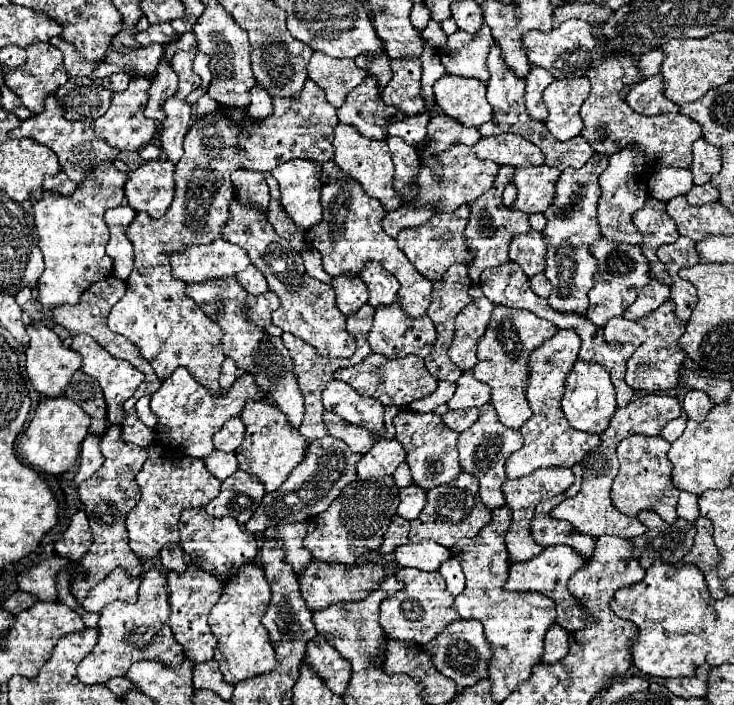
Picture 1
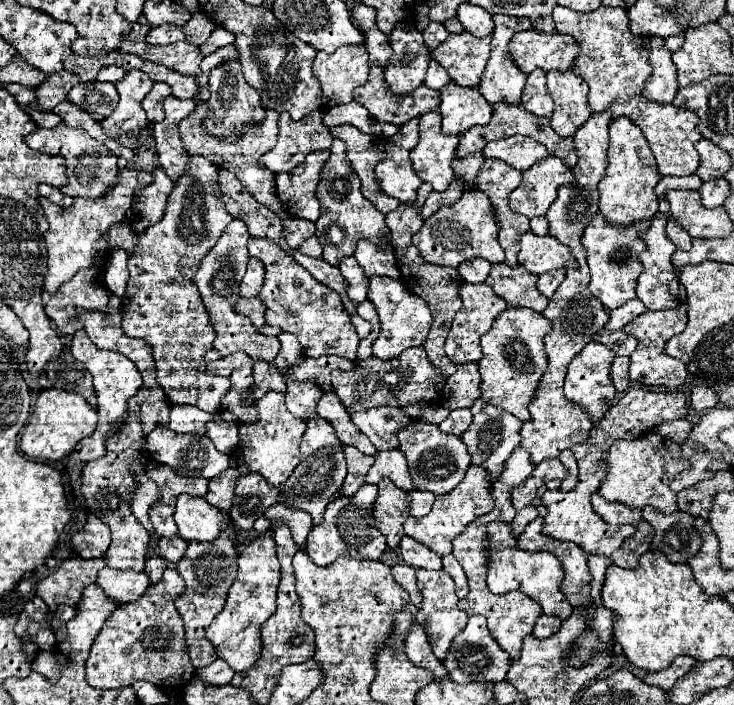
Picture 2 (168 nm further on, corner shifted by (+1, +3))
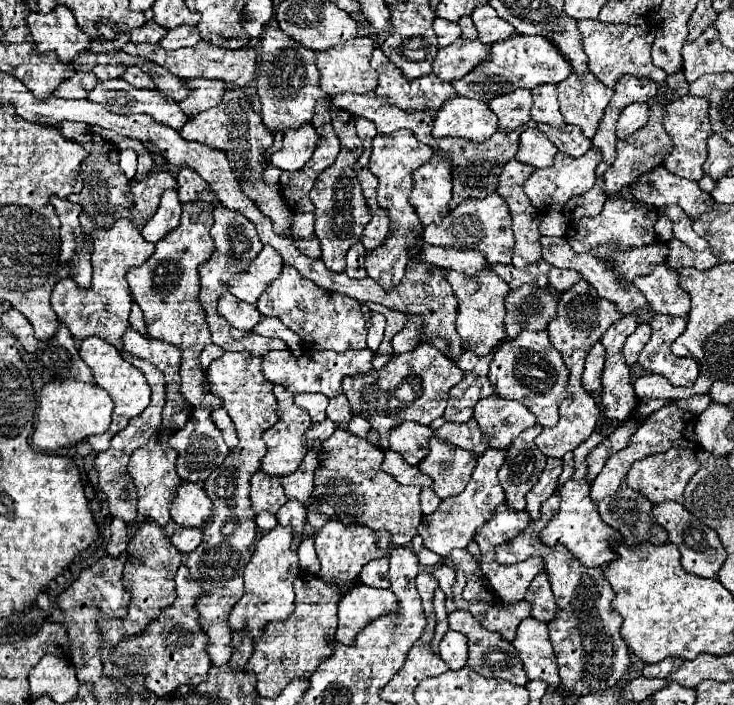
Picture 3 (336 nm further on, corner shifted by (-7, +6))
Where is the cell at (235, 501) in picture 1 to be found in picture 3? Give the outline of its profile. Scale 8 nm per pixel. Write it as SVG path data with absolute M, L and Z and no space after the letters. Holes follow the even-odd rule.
M257 471L251 477L251 503L255 513L261 513L261 511L277 513L279 507L287 503L281 477Z

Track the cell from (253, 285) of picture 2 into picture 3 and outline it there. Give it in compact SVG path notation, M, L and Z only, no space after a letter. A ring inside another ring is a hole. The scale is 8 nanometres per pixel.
M263 247L263 251L253 259L249 269L243 275L237 275L235 281L231 281L229 291L241 301L255 303L259 295L267 289L267 285L273 279L277 279L281 267L283 267L281 255L273 247Z

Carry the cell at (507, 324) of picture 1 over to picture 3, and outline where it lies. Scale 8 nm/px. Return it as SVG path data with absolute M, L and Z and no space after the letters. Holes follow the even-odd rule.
M523 329L515 339L503 339L489 365L489 381L495 395L503 399L521 401L535 417L537 423L543 427L553 427L557 423L557 407L559 403L569 397L565 391L567 383L567 367L559 355L559 351L551 345L547 331L529 331Z

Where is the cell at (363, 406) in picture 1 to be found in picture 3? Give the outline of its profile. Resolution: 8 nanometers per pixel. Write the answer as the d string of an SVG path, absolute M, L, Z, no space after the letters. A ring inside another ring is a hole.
M403 421L389 431L389 445L409 465L417 465L417 461L421 461L421 457L425 457L427 453L427 441L431 435L433 429L429 425L421 425L417 421Z

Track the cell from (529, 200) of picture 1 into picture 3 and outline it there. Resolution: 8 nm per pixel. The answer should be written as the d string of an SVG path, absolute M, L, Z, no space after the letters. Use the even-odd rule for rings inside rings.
M589 149L583 157L575 159L565 153L555 155L555 163L547 169L535 169L531 177L525 181L525 195L529 197L531 205L537 207L537 211L549 213L549 211L563 211L565 203L575 197L589 191L595 183L595 167L601 161L601 153L595 153L595 149Z

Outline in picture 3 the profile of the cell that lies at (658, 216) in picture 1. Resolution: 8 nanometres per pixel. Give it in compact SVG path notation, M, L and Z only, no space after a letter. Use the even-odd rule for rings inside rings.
M667 263L651 265L651 273L645 277L635 277L633 285L645 295L647 303L657 313L687 317L689 313L689 293L679 287L679 273Z

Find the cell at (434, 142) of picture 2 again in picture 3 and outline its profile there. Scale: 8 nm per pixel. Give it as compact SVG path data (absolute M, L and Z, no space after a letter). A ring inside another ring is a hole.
M433 151L433 157L421 165L415 173L415 187L411 193L411 203L423 223L439 223L443 213L449 211L451 201L451 159L443 151Z

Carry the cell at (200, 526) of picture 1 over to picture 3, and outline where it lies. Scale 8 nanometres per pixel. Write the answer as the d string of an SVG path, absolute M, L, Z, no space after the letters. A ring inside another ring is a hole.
M181 483L173 505L171 505L171 519L181 527L197 527L203 529L207 519L213 513L213 501L197 483Z

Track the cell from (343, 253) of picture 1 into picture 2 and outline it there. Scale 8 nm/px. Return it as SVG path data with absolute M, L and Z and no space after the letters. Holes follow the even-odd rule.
M333 140L331 144L331 158L325 162L323 170L321 170L321 180L317 184L317 198L321 202L321 216L315 222L315 236L319 240L319 244L323 246L323 258L325 262L329 262L331 266L339 266L341 258L351 256L355 252L355 244L363 238L377 242L381 236L391 238L391 232L385 224L385 216L381 212L377 212L377 208L363 198L361 194L361 184L359 178L355 176L355 172L351 170L349 158L345 156L345 144L341 140Z

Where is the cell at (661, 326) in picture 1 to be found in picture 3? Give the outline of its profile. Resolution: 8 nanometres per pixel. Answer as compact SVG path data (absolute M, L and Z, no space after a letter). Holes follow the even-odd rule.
M653 315L653 335L639 353L639 365L647 373L663 375L671 385L691 387L699 375L697 363L689 357L677 357L671 353L671 343L685 331L687 319L673 315Z

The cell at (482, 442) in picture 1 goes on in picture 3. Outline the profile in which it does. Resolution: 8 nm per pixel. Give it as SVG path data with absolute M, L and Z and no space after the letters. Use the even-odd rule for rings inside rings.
M497 395L485 397L475 405L475 421L489 437L489 447L509 449L521 431L537 425L533 413L519 401L501 399Z

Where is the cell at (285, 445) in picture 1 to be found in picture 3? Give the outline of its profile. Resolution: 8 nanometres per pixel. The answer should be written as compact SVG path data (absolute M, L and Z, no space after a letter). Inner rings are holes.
M275 385L273 393L277 397L277 415L279 415L279 421L277 421L277 425L273 425L271 429L267 429L263 433L263 441L267 445L267 453L261 459L261 471L267 473L267 475L287 477L287 475L297 471L297 467L301 465L301 459L307 455L307 451L305 451L307 449L305 447L305 435L311 429L311 419L309 419L309 413L305 409L295 405L293 395L287 389L283 389L281 385Z

